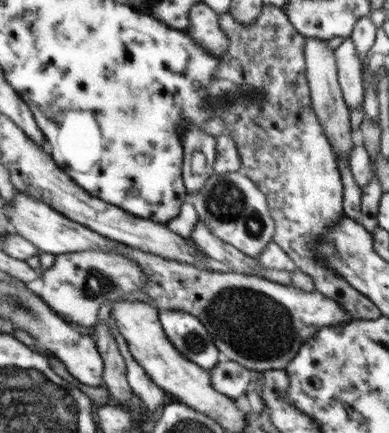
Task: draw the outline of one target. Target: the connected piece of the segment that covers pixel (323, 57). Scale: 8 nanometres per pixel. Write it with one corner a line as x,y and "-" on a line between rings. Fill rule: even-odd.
305,37
305,66
306,78
309,84
311,94
312,109
318,117
318,123
322,127
322,133
332,145
334,154
341,158
343,162
348,162
349,156
354,146
354,140
351,136
351,116
348,106
346,106
337,80
337,65
335,51
330,50
327,46
327,40
321,38

